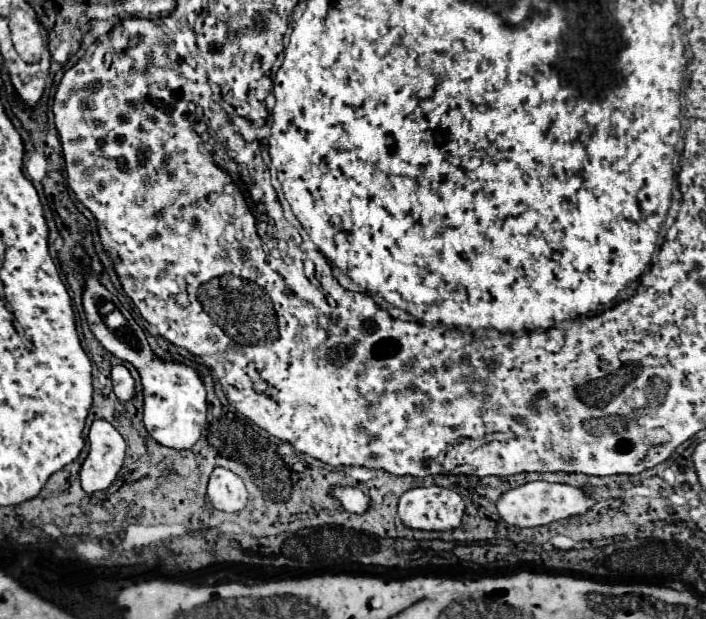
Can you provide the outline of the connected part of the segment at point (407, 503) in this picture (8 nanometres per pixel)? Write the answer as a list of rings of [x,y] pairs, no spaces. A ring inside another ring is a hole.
[[[418,487],[400,497],[398,517],[410,529],[446,531],[461,525],[466,503],[446,487]]]

